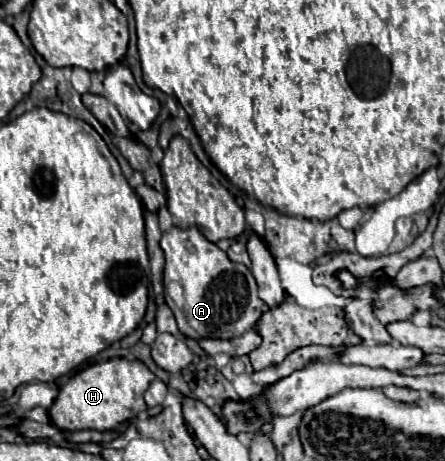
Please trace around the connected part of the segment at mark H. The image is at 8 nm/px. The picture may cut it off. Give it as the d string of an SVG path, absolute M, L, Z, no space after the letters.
M116 357L103 363L92 363L72 375L70 381L60 389L54 405L50 407L50 421L62 431L116 431L126 419L146 411L142 395L152 379L154 375L142 361Z

